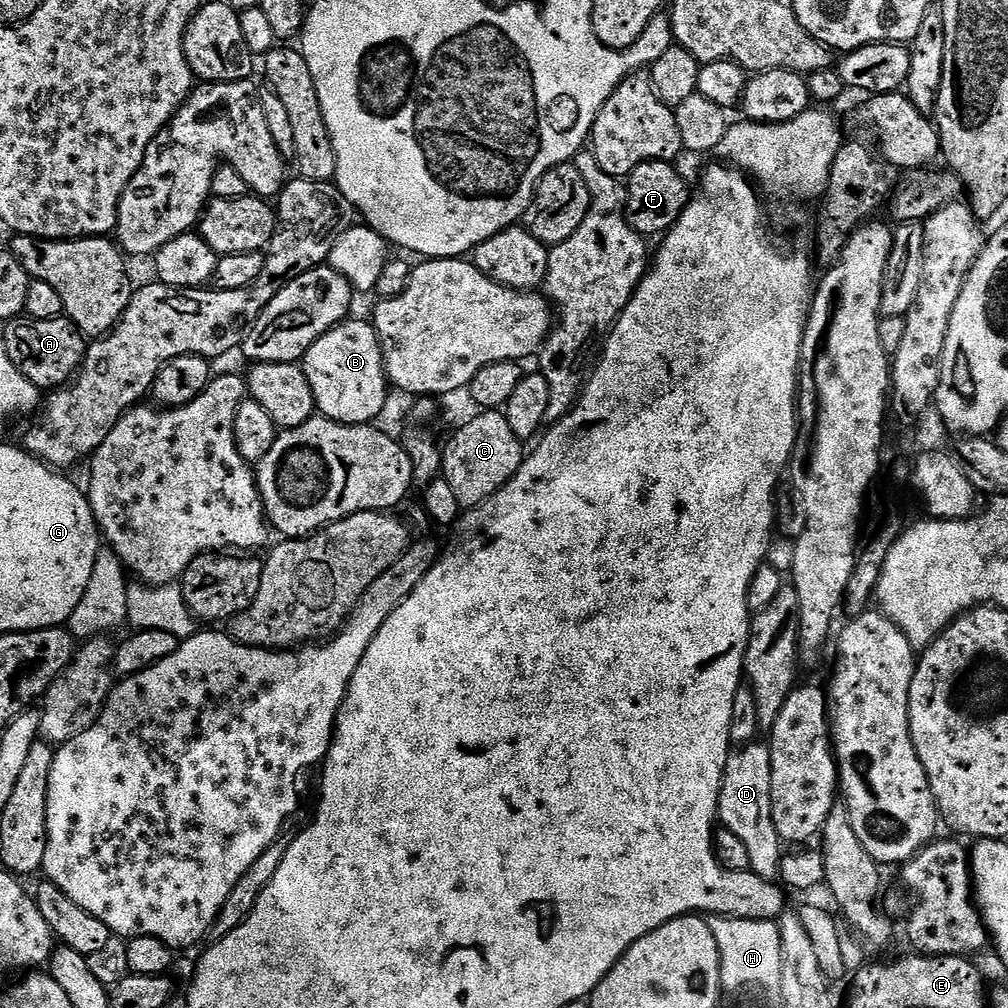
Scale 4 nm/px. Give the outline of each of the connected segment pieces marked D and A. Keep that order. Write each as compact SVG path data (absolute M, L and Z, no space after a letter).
M760 743L745 744L729 755L720 787L718 820L746 845L750 854L750 871L755 876L776 882L780 880L780 859L785 856L786 848L772 817L770 747L767 743Z
M64 316L49 320L10 320L3 328L2 338L6 342L6 354L10 354L10 362L14 362L14 366L18 366L20 373L34 382L36 388L55 390L65 387L80 371L86 351L86 337Z

